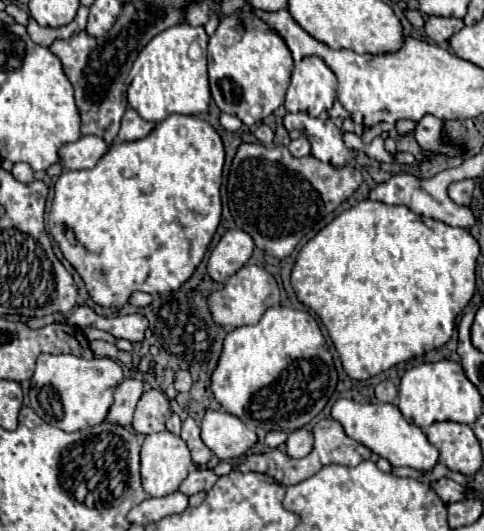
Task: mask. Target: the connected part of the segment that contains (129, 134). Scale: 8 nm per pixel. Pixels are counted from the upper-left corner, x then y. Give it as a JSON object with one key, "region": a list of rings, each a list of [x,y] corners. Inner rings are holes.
{"region":[[[127,109],[125,115],[123,115],[123,121],[121,121],[121,131],[119,131],[119,141],[135,141],[135,139],[143,139],[145,135],[151,133],[155,125],[149,123],[149,121],[143,121],[135,109]]]}

